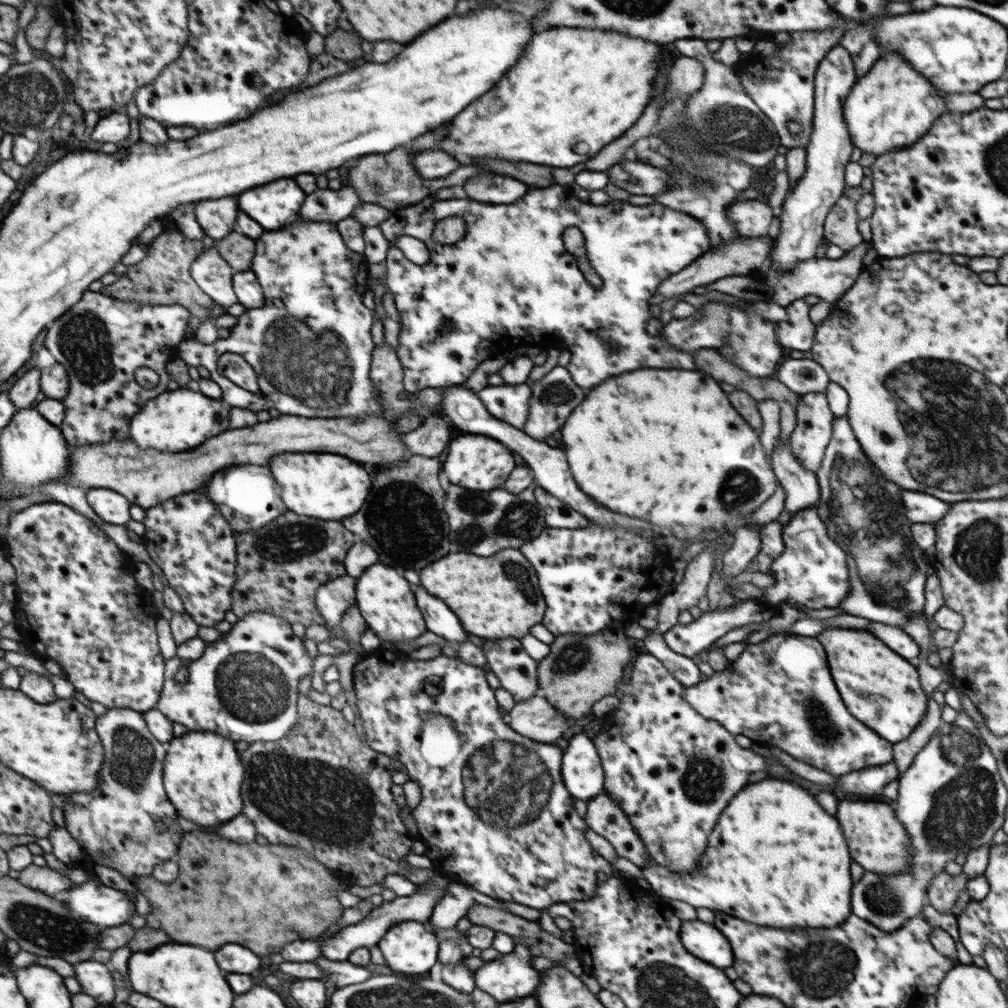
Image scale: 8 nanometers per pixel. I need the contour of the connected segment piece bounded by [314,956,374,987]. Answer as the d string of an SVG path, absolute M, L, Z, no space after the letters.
M317 957L314 963L320 965L334 986L343 987L366 982L374 974L365 966L352 964L350 961L330 961L328 958Z

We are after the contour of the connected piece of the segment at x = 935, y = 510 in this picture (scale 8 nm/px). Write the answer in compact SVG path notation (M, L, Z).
M901 490L906 518L911 523L934 524L950 510L950 504L925 492Z

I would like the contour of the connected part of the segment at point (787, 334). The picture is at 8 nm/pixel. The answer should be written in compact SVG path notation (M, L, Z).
M798 299L791 302L786 309L787 320L776 322L778 343L783 347L806 352L812 348L814 339L816 339L815 324L810 321L808 312L811 305Z

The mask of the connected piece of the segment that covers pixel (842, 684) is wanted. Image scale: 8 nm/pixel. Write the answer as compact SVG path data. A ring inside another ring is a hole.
M832 628L816 638L828 654L830 674L848 712L893 746L908 738L925 716L930 698L918 680L917 665L894 654L894 650L868 632Z

